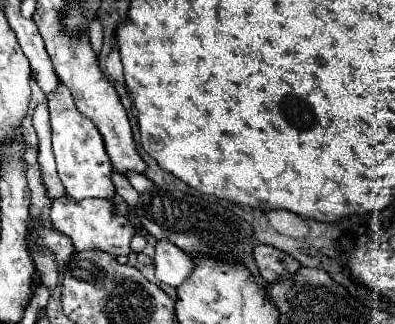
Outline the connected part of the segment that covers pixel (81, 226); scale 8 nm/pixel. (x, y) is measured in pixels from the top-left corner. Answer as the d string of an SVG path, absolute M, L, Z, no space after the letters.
M58 198L52 200L50 210L52 226L70 236L76 250L102 250L110 256L130 254L130 242L134 238L134 224L128 216L122 216L116 212L114 200L100 200L100 198L86 198L86 200L74 200L74 198Z

